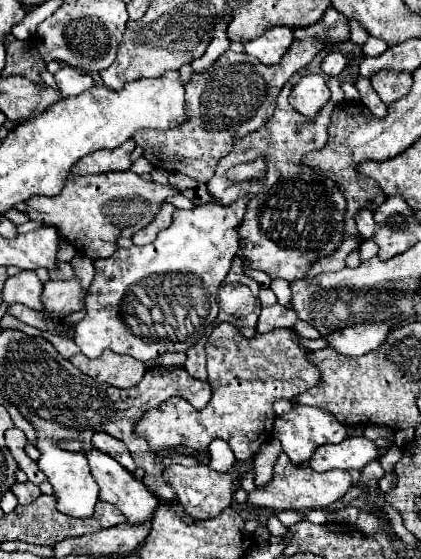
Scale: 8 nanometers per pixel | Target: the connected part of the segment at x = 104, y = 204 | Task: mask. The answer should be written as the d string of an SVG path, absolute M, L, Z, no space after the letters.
M133 171L103 175L69 173L63 193L57 197L31 197L31 201L25 201L23 213L31 221L55 227L59 235L81 255L95 261L101 257L111 257L119 249L119 237L131 239L139 229L149 225L169 195L177 195L171 185L143 181Z

